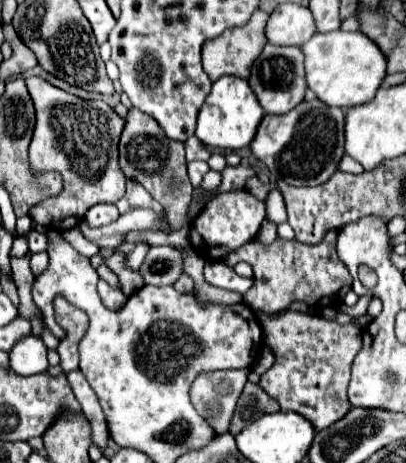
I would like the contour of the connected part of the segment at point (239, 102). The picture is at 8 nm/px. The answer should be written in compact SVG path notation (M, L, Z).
M227 75L227 77L221 77L221 79L217 79L213 83L213 89L207 95L207 99L205 99L205 103L203 103L201 111L199 111L195 135L207 147L237 151L241 147L247 147L255 139L257 127L259 127L263 117L265 117L265 111L259 105L255 93L251 91L249 83L245 79L241 79L241 77Z

